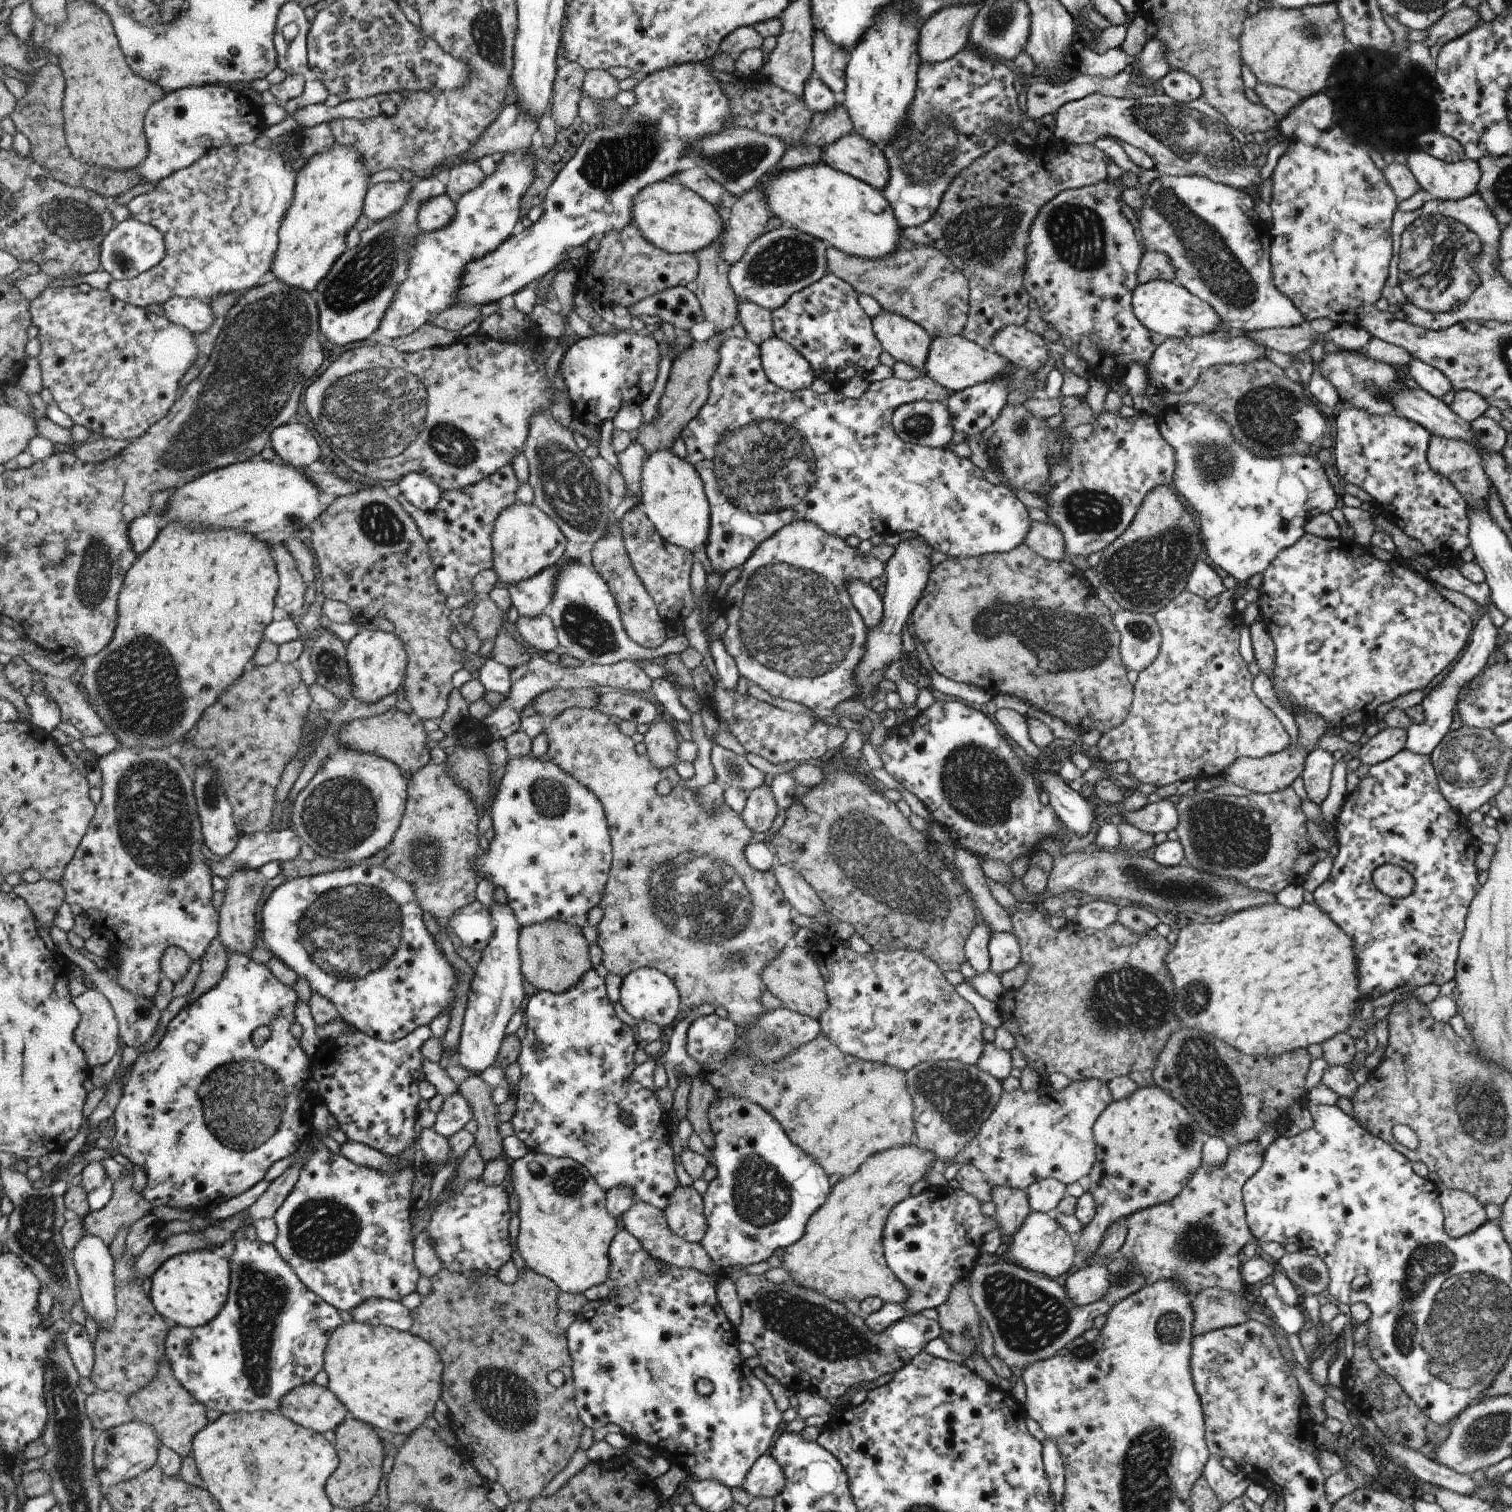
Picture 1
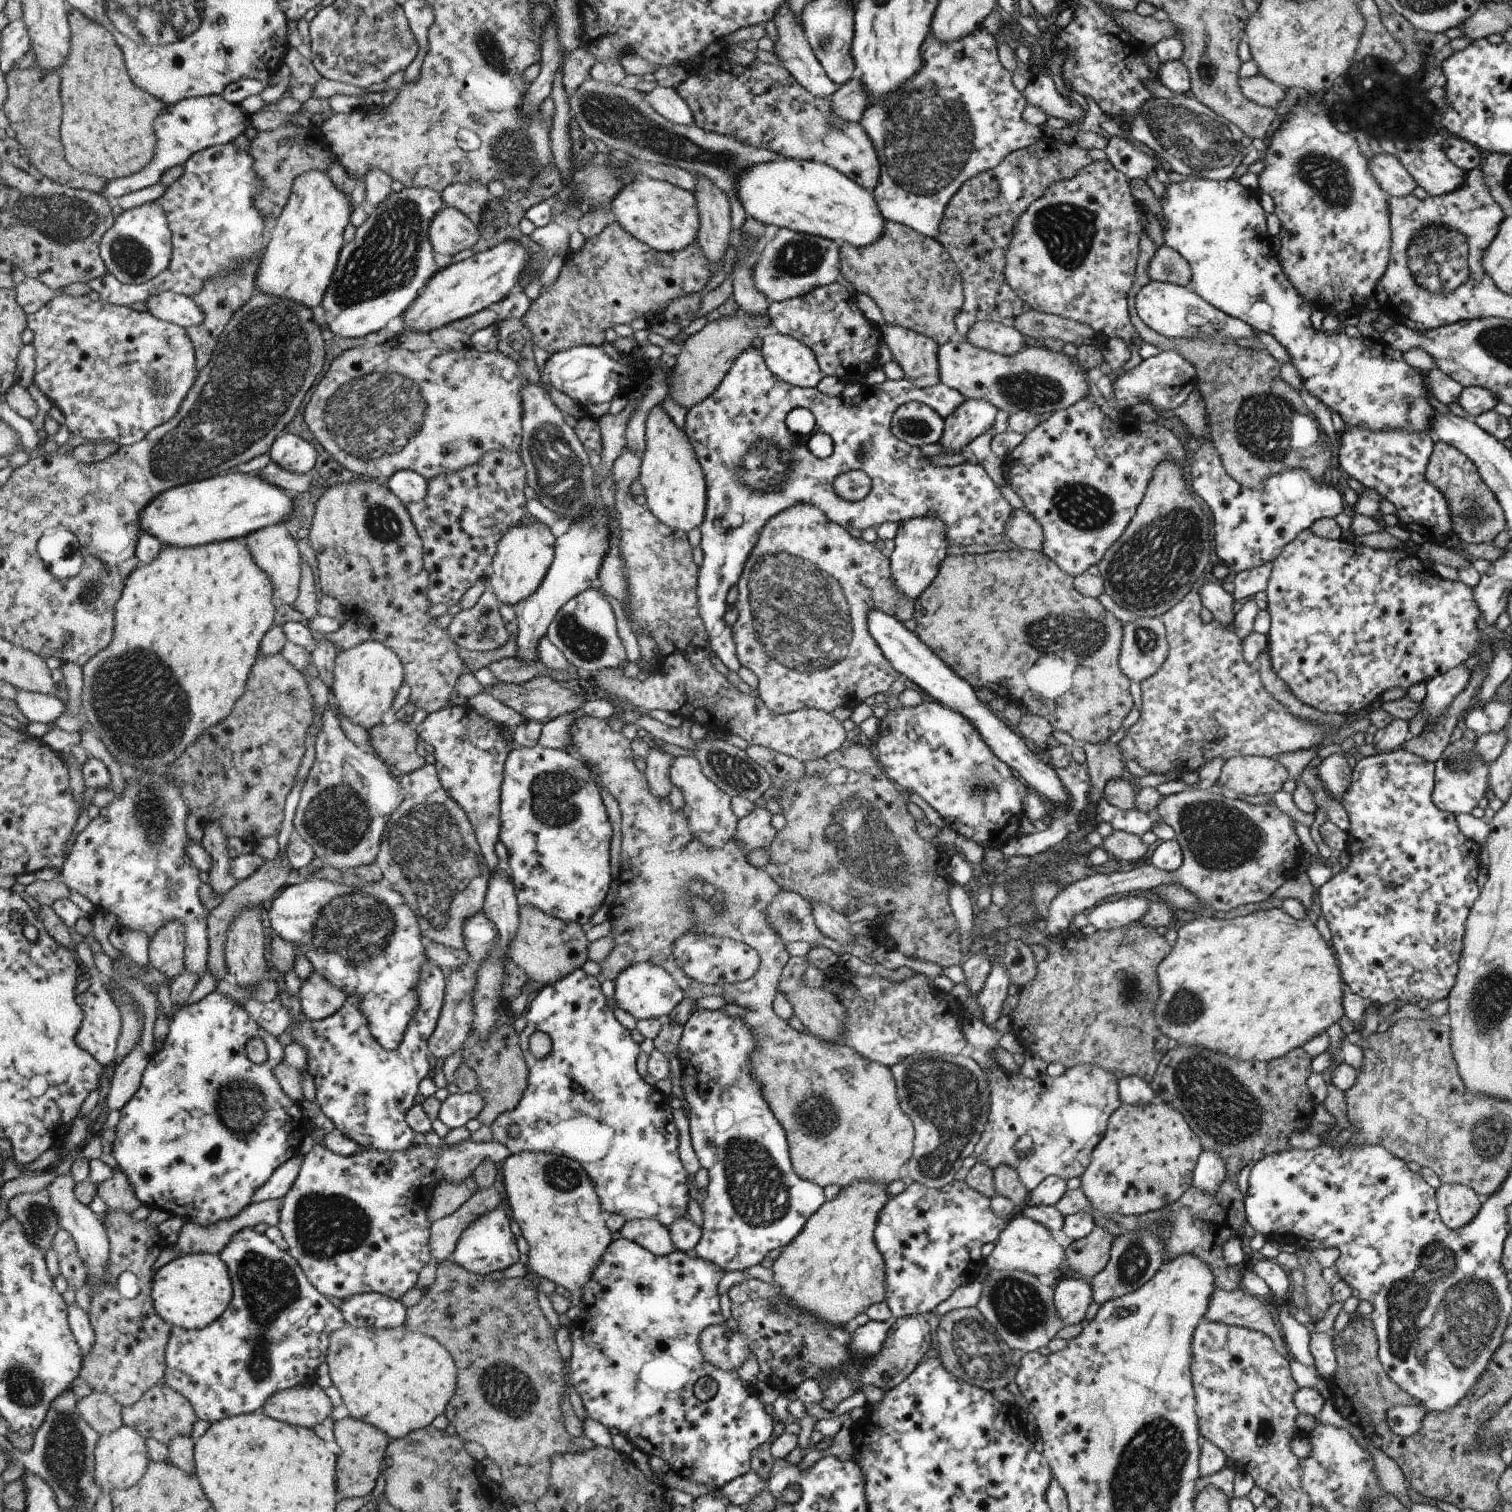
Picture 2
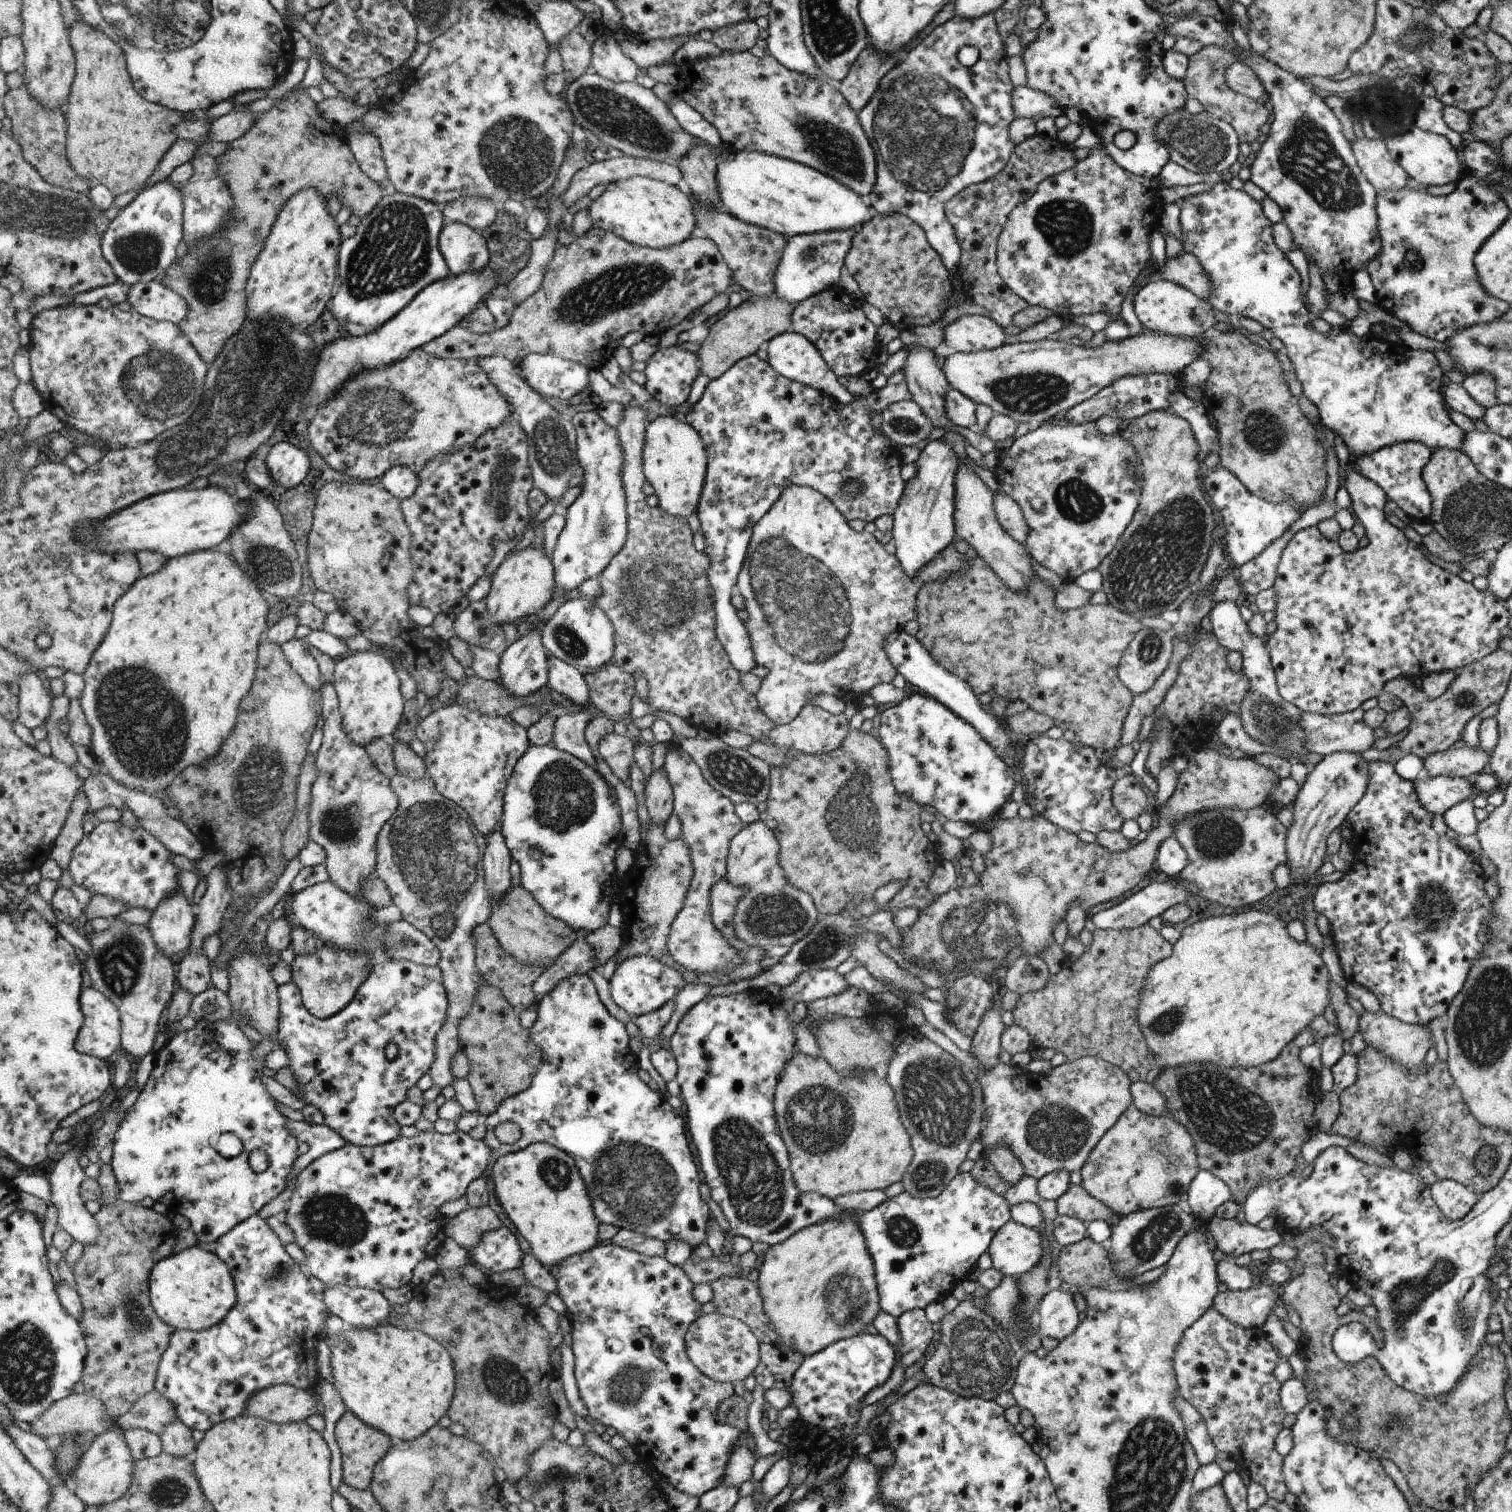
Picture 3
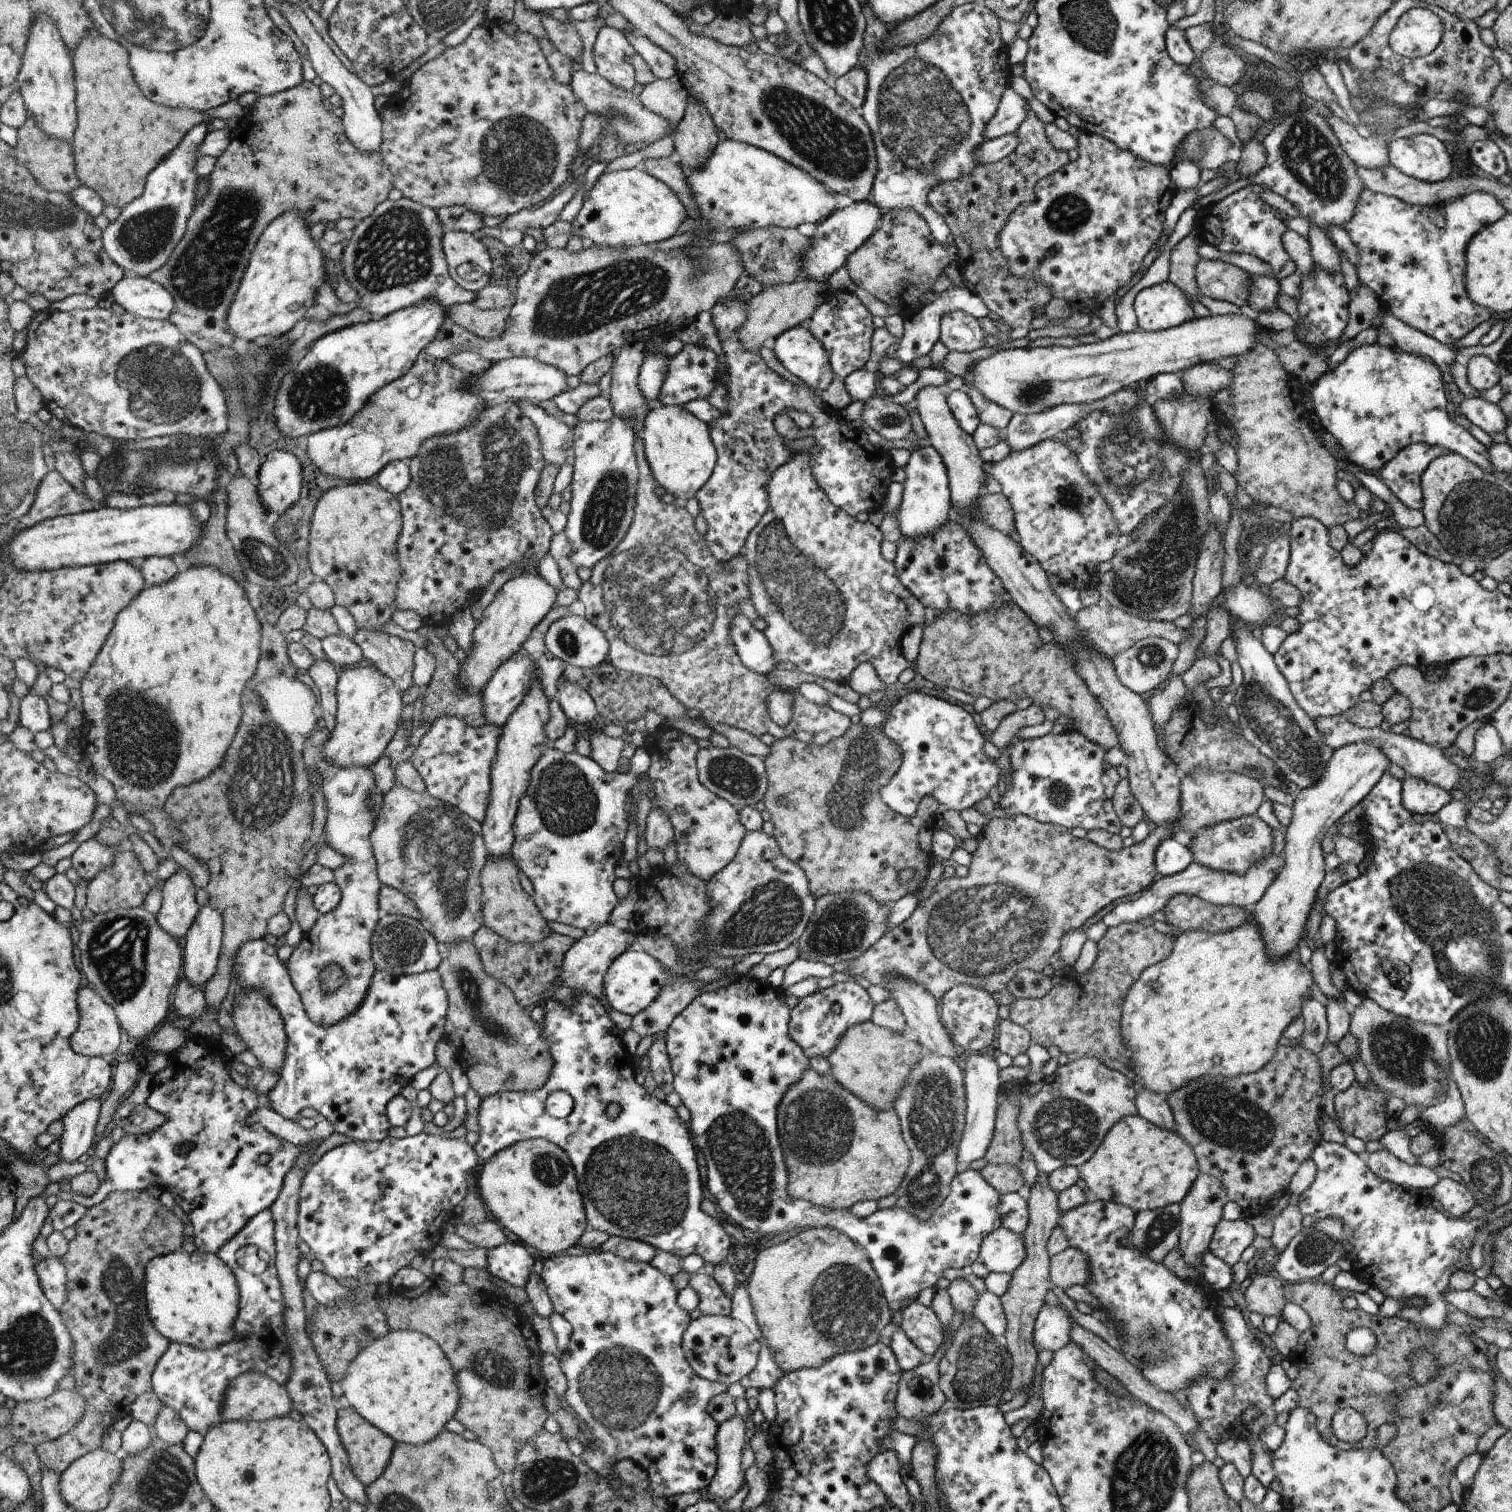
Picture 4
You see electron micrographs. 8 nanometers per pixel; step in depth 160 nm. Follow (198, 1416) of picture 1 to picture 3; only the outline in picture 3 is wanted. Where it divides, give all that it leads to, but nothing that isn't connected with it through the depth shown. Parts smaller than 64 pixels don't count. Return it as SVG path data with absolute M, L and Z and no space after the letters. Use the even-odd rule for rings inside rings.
M154 1389L141 1396L126 1414L118 1417L116 1424L123 1432L126 1429L146 1429L160 1435L166 1423L174 1422L174 1419L178 1419L174 1405Z

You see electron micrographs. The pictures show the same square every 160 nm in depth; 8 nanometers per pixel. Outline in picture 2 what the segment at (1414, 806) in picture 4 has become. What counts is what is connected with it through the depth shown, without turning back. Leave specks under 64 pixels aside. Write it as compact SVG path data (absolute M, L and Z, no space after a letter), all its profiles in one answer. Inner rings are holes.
M1461 738L1454 744L1449 744L1444 750L1440 759L1435 762L1435 781L1431 794L1432 802L1444 812L1452 814L1471 813L1477 806L1480 799L1484 797L1486 786L1488 785L1489 766L1483 763L1482 757L1475 751L1475 742Z

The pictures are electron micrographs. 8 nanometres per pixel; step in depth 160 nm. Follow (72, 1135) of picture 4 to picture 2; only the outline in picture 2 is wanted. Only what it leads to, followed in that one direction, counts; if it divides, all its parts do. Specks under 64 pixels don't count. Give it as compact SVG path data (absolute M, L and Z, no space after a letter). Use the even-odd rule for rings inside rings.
M72 1173L59 1174L47 1186L46 1192L56 1211L60 1228L67 1230L75 1240L77 1251L87 1268L88 1279L98 1280L102 1279L101 1276L109 1259L109 1238L102 1218L94 1214L89 1206L82 1204L76 1198L75 1192L77 1184L72 1177Z

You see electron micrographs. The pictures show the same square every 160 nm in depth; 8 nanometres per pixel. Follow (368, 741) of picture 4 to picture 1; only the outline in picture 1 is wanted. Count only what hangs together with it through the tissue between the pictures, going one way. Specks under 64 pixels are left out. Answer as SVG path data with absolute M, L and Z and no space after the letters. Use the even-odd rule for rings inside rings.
M362 628L357 636L347 643L346 662L352 676L352 694L366 704L378 703L378 700L393 695L402 684L402 676L406 670L406 652L400 642L390 632L367 630Z

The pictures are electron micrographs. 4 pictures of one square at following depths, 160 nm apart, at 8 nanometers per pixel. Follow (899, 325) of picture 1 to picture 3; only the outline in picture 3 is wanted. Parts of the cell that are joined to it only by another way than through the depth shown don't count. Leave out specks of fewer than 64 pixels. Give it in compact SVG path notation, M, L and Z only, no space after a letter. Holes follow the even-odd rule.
M910 346L907 363L903 368L912 400L924 410L934 424L937 435L954 425L947 416L945 398L952 385L938 365L934 352L926 347Z

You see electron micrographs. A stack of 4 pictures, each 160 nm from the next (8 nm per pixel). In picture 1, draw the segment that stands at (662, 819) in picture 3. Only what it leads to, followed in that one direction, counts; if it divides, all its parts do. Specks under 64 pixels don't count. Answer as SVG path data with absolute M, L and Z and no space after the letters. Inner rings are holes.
M661 712L655 722L650 724L648 732L644 734L644 744L646 744L646 755L659 768L668 768L675 766L668 764L672 760L676 760L676 750L678 749L678 740L674 734L674 728L670 726L670 722L666 722L665 713Z

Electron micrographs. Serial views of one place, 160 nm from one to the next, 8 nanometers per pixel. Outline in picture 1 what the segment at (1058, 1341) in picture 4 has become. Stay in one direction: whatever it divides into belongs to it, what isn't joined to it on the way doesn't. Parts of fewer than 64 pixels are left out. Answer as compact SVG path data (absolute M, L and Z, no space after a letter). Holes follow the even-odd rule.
M1098 1262L1084 1266L1072 1275L1067 1274L1061 1279L1066 1295L1077 1306L1084 1307L1097 1302L1110 1288L1110 1272L1107 1262Z

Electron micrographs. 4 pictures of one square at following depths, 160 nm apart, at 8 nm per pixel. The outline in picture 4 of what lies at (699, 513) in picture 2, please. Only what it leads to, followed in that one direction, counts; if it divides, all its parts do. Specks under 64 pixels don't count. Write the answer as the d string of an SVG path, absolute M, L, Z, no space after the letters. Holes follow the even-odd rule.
M662 405L650 409L640 432L646 460L658 484L683 504L708 482L717 463L717 450L709 426L680 405Z

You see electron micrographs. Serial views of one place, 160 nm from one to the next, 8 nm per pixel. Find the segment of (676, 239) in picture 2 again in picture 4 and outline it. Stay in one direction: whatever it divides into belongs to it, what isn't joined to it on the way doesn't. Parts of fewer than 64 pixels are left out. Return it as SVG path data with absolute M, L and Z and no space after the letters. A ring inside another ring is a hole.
M640 167L603 172L571 222L572 234L603 247L637 247L674 236L688 216L684 202L665 183Z

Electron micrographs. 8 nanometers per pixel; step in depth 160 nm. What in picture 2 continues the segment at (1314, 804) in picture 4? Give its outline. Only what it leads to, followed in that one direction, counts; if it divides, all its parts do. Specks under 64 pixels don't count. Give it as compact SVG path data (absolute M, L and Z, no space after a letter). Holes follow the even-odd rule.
M1338 752L1330 754L1327 758L1323 759L1317 766L1317 777L1321 780L1324 788L1329 792L1333 799L1342 800L1343 796L1351 788L1353 776L1353 769L1348 765L1347 758Z

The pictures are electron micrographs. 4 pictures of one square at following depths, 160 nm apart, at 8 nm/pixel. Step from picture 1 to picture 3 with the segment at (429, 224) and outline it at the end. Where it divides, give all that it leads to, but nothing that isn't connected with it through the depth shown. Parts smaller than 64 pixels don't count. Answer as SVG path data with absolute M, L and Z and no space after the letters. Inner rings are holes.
M459 222L446 224L440 234L442 256L449 265L449 278L478 273L489 266L490 252L480 232Z

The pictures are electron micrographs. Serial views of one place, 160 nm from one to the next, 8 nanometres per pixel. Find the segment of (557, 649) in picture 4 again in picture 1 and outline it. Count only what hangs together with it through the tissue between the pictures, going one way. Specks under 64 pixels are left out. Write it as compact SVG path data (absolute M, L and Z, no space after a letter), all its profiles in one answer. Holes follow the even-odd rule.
M564 562L562 568L558 568L553 603L545 611L556 630L561 652L573 656L583 664L608 665L622 660L661 661L668 654L680 654L689 648L689 640L684 635L667 638L655 649L639 646L626 636L624 628L620 626L621 612L618 612L616 604L612 590L600 573L590 570L580 562Z

